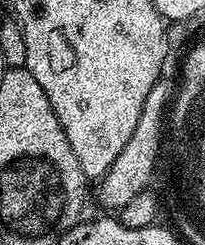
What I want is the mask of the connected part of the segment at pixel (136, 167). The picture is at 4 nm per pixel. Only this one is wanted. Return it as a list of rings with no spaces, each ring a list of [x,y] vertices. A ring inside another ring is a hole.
[[[160,79],[148,91],[148,99],[144,99],[144,107],[140,119],[136,123],[136,131],[132,131],[132,139],[116,155],[116,163],[108,167],[108,171],[97,182],[98,201],[103,205],[103,210],[117,211],[124,207],[136,195],[147,192],[150,180],[154,177],[154,168],[158,165],[158,152],[162,149],[162,116],[172,101],[172,85],[166,82],[166,79]],[[167,104],[167,105],[166,105]]]

